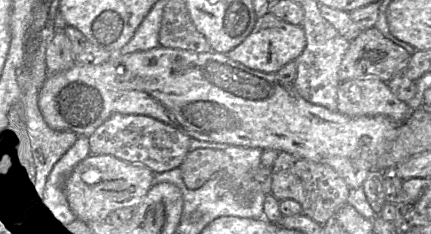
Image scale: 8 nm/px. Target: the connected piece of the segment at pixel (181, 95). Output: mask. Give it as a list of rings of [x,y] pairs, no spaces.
[[[158,46],[157,48],[136,51],[122,55],[120,52],[112,52],[110,59],[102,64],[74,64],[70,69],[48,75],[45,79],[38,96],[38,107],[45,123],[53,130],[73,132],[77,136],[89,137],[102,123],[111,115],[120,114],[139,114],[149,116],[177,129],[189,138],[201,141],[215,142],[232,146],[260,148],[262,150],[273,149],[279,152],[308,159],[310,161],[326,164],[332,167],[347,183],[350,189],[361,188],[368,174],[375,169],[377,154],[383,152],[384,144],[396,137],[396,131],[401,123],[397,123],[388,117],[359,116],[350,117],[339,111],[330,110],[324,106],[306,101],[296,90],[292,83],[285,83],[277,73],[264,73],[262,71],[248,68],[247,66],[229,58],[225,53],[211,52],[192,52],[177,48],[167,48]]]

